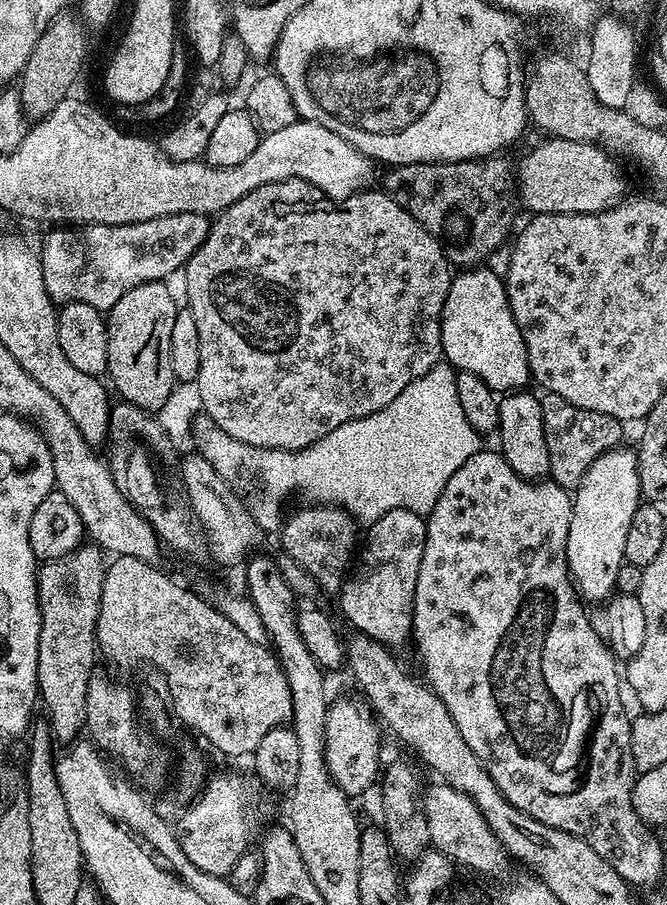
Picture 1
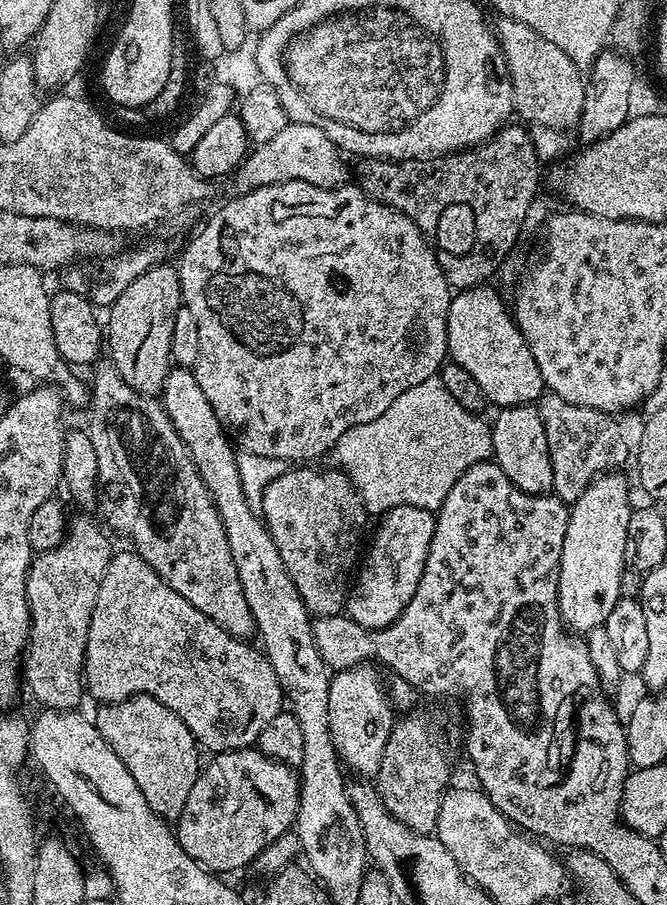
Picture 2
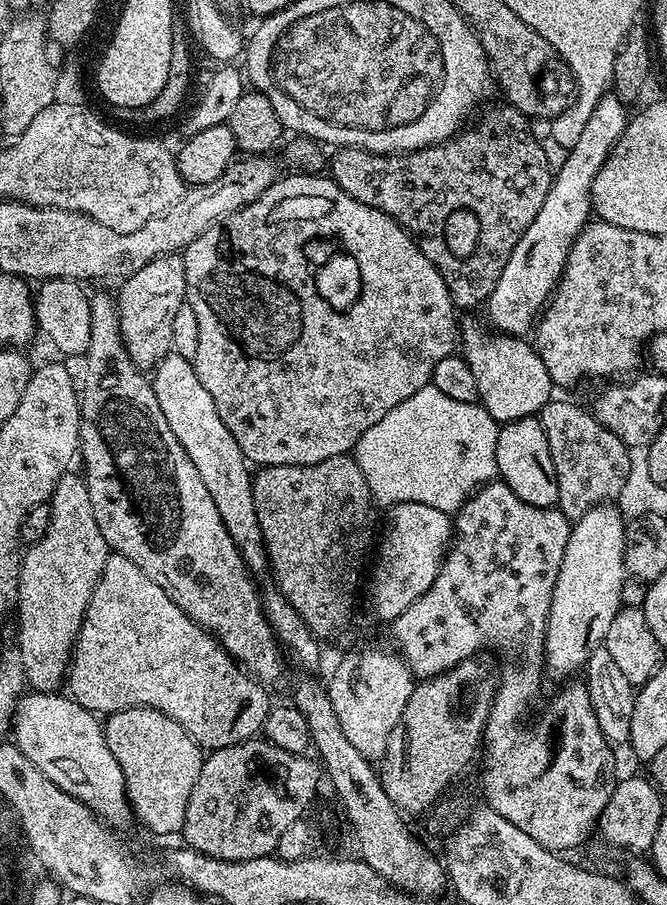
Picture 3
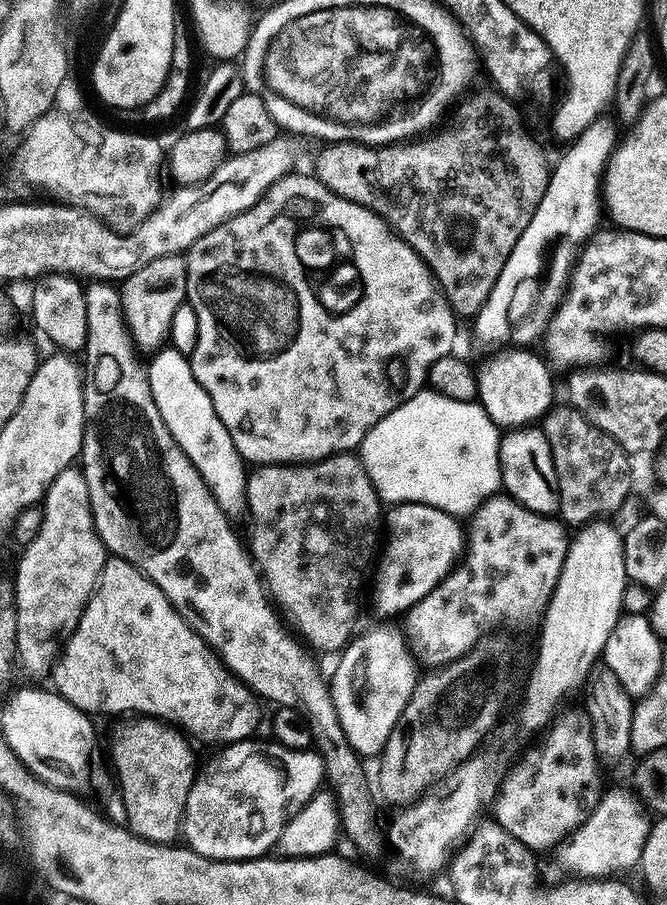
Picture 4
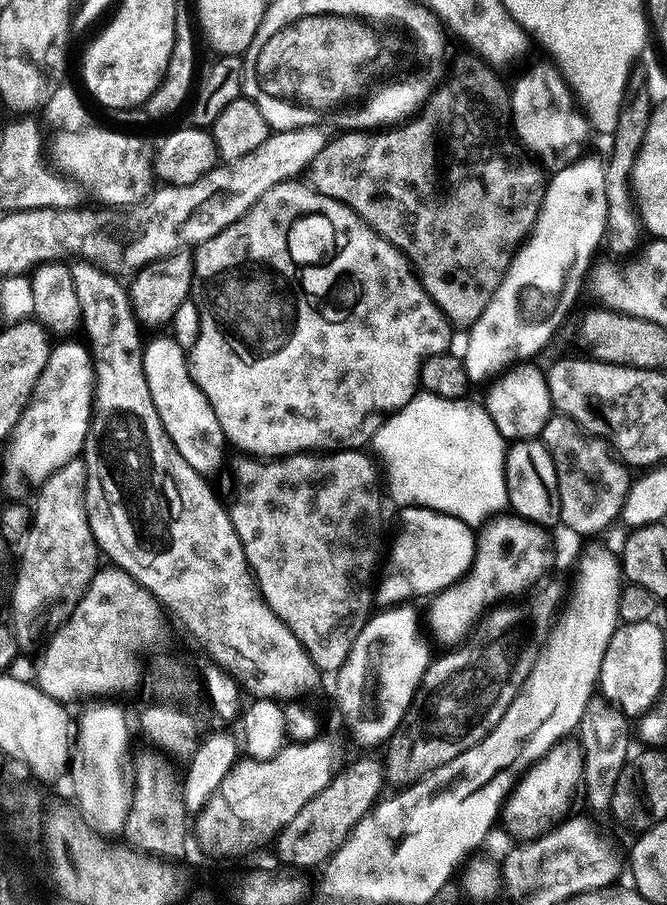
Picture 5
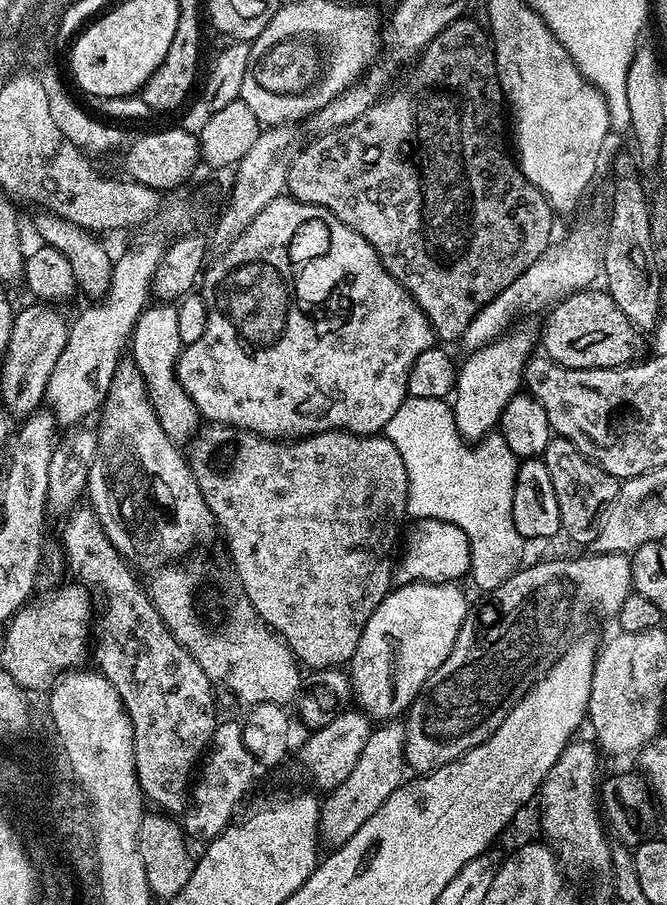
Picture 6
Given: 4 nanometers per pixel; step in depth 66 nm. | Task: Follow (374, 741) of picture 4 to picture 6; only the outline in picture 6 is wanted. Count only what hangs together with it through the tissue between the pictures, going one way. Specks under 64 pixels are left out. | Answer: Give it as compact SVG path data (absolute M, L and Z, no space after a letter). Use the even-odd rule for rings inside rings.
M456 582L446 584L402 584L393 587L380 603L378 610L370 614L358 642L358 650L350 661L351 695L357 700L359 711L376 722L395 721L403 717L416 695L435 677L442 662L450 654L460 633L460 627L470 615L468 600L461 585Z

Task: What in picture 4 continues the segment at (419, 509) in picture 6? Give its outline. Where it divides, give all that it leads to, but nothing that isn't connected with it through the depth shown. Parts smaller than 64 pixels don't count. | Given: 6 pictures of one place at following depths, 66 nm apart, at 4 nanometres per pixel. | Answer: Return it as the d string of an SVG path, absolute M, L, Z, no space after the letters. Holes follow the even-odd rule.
M422 390L386 418L360 443L358 455L366 474L385 505L429 504L457 518L468 518L486 500L501 491L500 438L502 432L478 402L454 402L431 390Z

